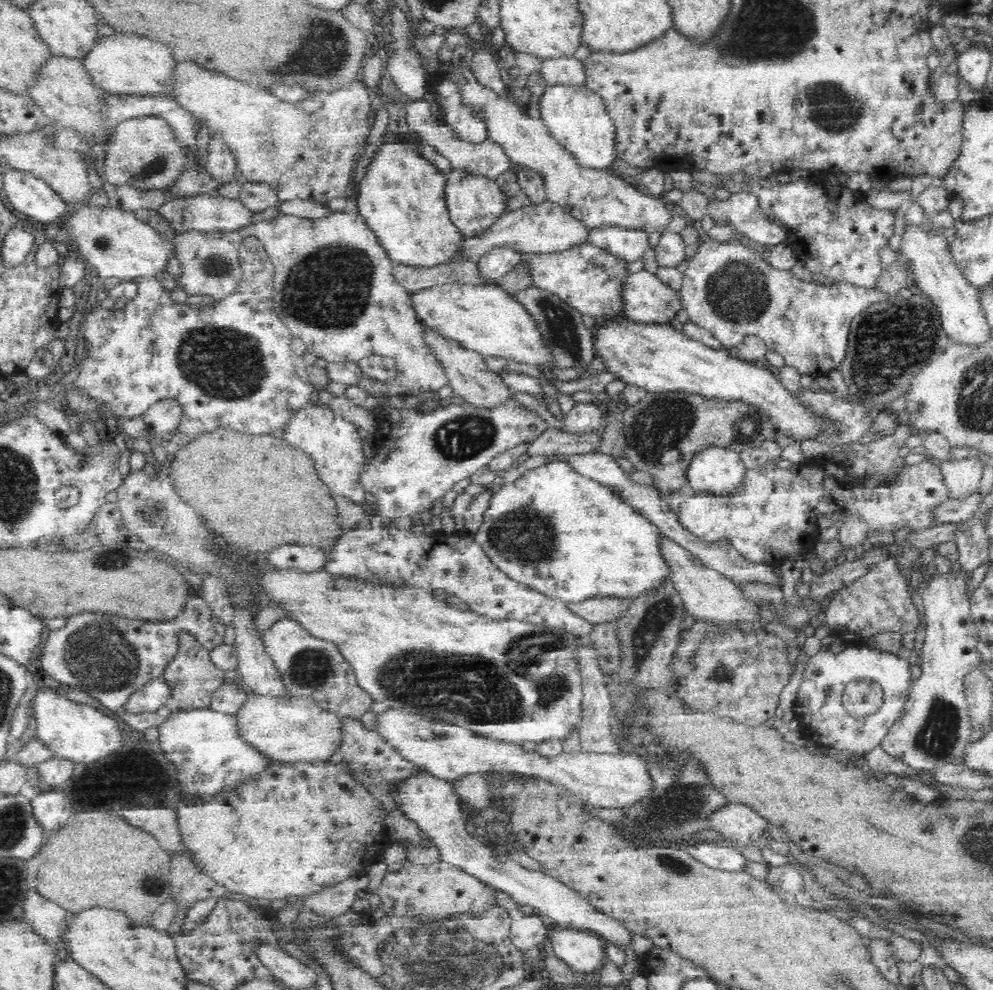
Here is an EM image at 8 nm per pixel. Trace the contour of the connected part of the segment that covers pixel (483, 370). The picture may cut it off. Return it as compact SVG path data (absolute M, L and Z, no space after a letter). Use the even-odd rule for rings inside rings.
M421 322L423 330L423 339L428 350L435 354L438 364L444 368L448 385L454 389L454 394L461 396L466 403L472 403L473 406L492 408L498 406L498 403L506 402L508 398L513 397L510 388L502 381L502 378L493 371L488 370L483 357L479 352L470 350L458 341L452 338L446 338L438 329L428 327L426 323Z

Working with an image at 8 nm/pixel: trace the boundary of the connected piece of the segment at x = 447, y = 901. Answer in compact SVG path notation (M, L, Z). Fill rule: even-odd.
M443 861L425 865L409 863L397 872L388 872L377 892L382 900L380 911L396 914L397 917L426 916L418 918L419 920L435 921L436 918L446 918L449 914L460 914L464 911L478 913L496 905L492 888Z

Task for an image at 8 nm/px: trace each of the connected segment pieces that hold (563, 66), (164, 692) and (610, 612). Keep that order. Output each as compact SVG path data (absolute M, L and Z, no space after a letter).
M576 57L543 59L538 76L550 85L586 85L586 65Z
M163 677L148 681L135 690L125 702L123 709L128 714L142 714L157 711L170 696L170 687Z
M592 598L584 602L567 603L567 607L580 618L590 624L615 622L618 617L630 606L629 601L620 601L617 598Z

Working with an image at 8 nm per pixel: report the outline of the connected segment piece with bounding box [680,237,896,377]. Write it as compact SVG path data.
M712 237L700 244L697 252L687 261L680 294L689 320L709 330L722 342L724 349L734 348L744 338L756 335L770 350L782 355L785 364L796 367L800 374L813 374L814 377L826 377L830 371L840 369L847 353L851 322L860 311L876 302L896 299L876 287L854 286L847 282L834 282L830 286L805 282L788 270L773 267L760 251L744 245L742 241L718 241Z

